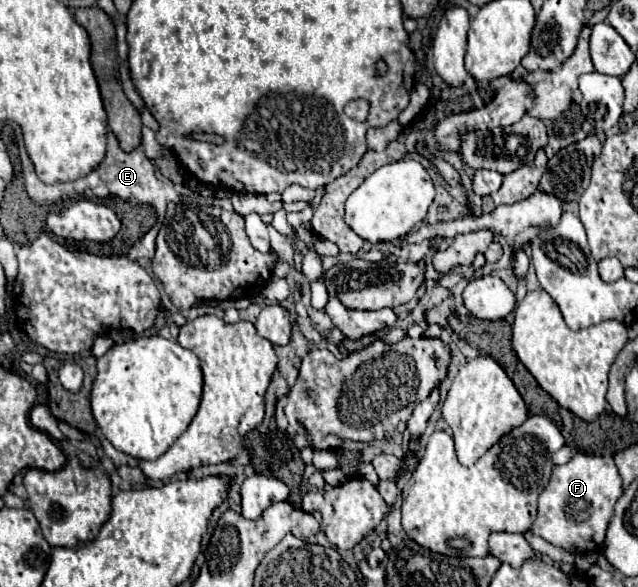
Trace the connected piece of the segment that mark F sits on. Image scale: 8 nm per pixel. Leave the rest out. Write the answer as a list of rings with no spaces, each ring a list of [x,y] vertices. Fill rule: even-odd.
[[[576,453],[566,465],[554,467],[548,485],[540,493],[538,515],[530,531],[554,547],[562,547],[574,555],[598,551],[604,543],[614,503],[622,491],[622,477],[610,455]]]

